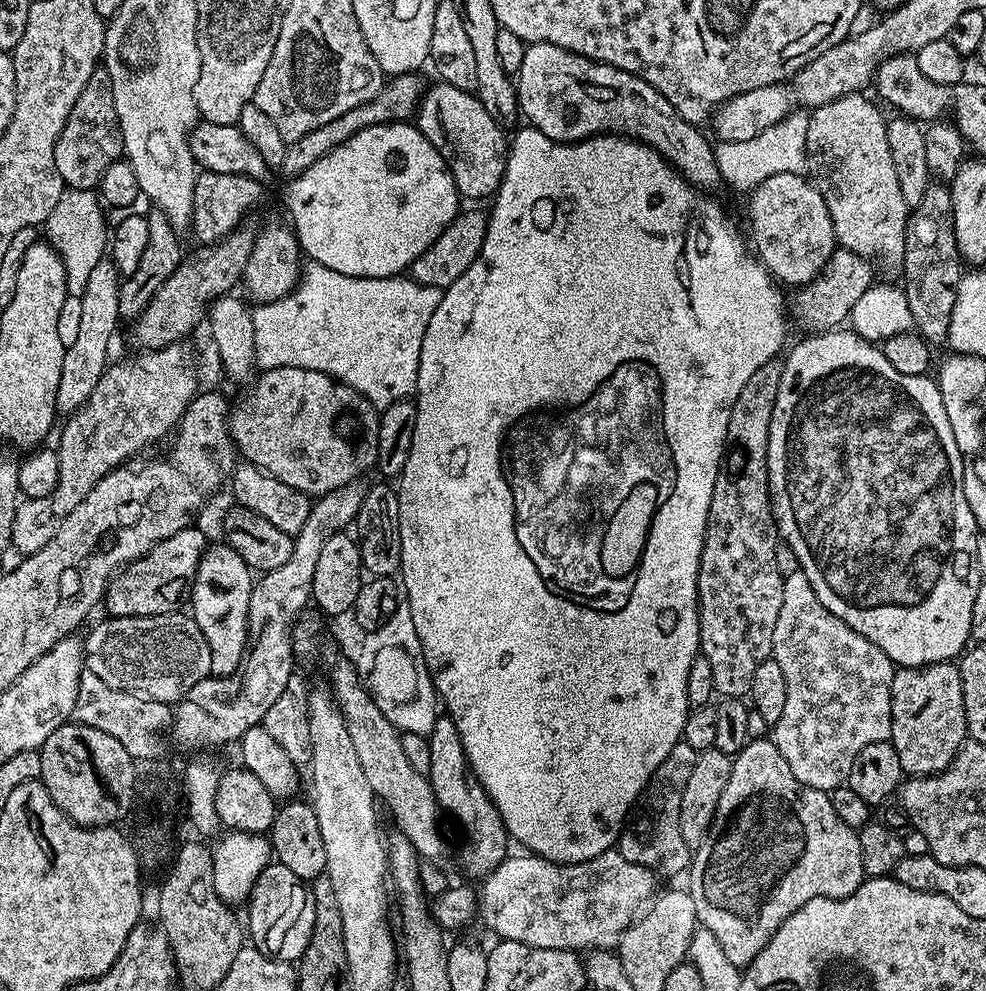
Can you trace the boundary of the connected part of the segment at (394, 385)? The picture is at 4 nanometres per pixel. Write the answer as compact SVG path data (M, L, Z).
M305 263L299 284L281 300L260 302L252 308L256 364L265 368L305 368L327 372L341 384L349 384L365 396L377 410L407 400L416 391L418 362L426 326L440 305L441 289L422 286L407 275L386 278L358 278L338 274L321 264Z

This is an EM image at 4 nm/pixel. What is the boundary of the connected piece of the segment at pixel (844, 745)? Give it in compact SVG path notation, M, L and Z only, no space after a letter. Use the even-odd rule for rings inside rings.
M802 571L784 577L782 610L778 610L778 622L774 625L771 659L782 666L782 675L786 677L786 707L774 726L774 742L800 784L831 793L832 789L847 781L854 758L858 758L866 746L883 740L891 741L890 698L896 668L884 651L874 646L874 642L846 626L846 622L830 614L830 610L818 602L814 586L810 586Z

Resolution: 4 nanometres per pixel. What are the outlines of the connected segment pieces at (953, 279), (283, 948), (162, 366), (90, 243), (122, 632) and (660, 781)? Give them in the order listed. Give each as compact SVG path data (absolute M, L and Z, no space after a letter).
M929 183L922 202L911 209L904 235L902 287L910 306L912 323L929 345L943 345L948 339L950 318L962 275L960 251L954 238L954 202L943 183Z
M270 862L255 880L246 901L246 932L253 947L276 960L299 961L309 945L314 926L314 900L307 881L286 866Z
M187 343L172 344L170 347L153 348L141 351L140 356L133 360L126 360L122 364L113 363L104 369L102 378L98 386L94 386L94 394L79 409L79 411L67 417L68 425L64 428L64 433L60 436L60 448L56 452L58 458L58 482L49 496L34 498L33 500L24 498L16 506L14 514L14 528L12 530L12 548L20 551L21 557L33 556L66 522L66 514L94 490L94 486L103 476L110 474L121 464L131 461L143 448L148 448L151 444L156 444L168 431L179 425L180 419L184 417L184 411L188 404L195 400L198 395L196 388L196 372L187 365L192 360L192 352L187 348Z
M74 188L64 191L58 206L54 206L46 222L46 240L62 258L69 296L79 297L84 293L94 266L98 266L98 262L105 259L106 249L110 244L110 224L104 221L103 211L105 209L102 207L101 197L95 191Z
M177 610L169 612L167 616L114 616L104 618L101 624L93 626L88 637L83 637L84 655L86 657L87 671L98 674L98 678L102 678L102 682L106 682L106 686L117 688L118 690L126 690L127 692L139 692L140 695L148 697L150 700L157 700L169 706L175 705L188 695L189 690L198 682L202 682L212 675L212 651L206 640L206 634L202 634L202 630L198 628L198 622L192 620L191 615L185 614L183 611Z
M679 743L670 750L670 762L662 762L650 778L644 792L636 803L620 833L618 850L626 862L634 862L643 868L664 876L676 876L687 873L690 867L690 849L682 838L680 811L682 810L682 790L686 790L686 781L694 770L698 753L689 744Z

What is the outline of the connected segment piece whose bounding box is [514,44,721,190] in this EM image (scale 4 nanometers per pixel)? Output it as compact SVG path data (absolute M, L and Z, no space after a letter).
M529 44L526 58L522 58L522 70L515 73L516 100L520 103L522 113L531 127L536 128L546 138L560 144L574 144L578 140L588 140L591 136L615 134L638 140L655 148L693 188L705 190L721 183L716 150L713 141L700 133L701 129L686 118L680 116L679 110L670 106L654 86L629 72L618 70L609 64L600 64L585 56L566 51L562 46L553 44Z

